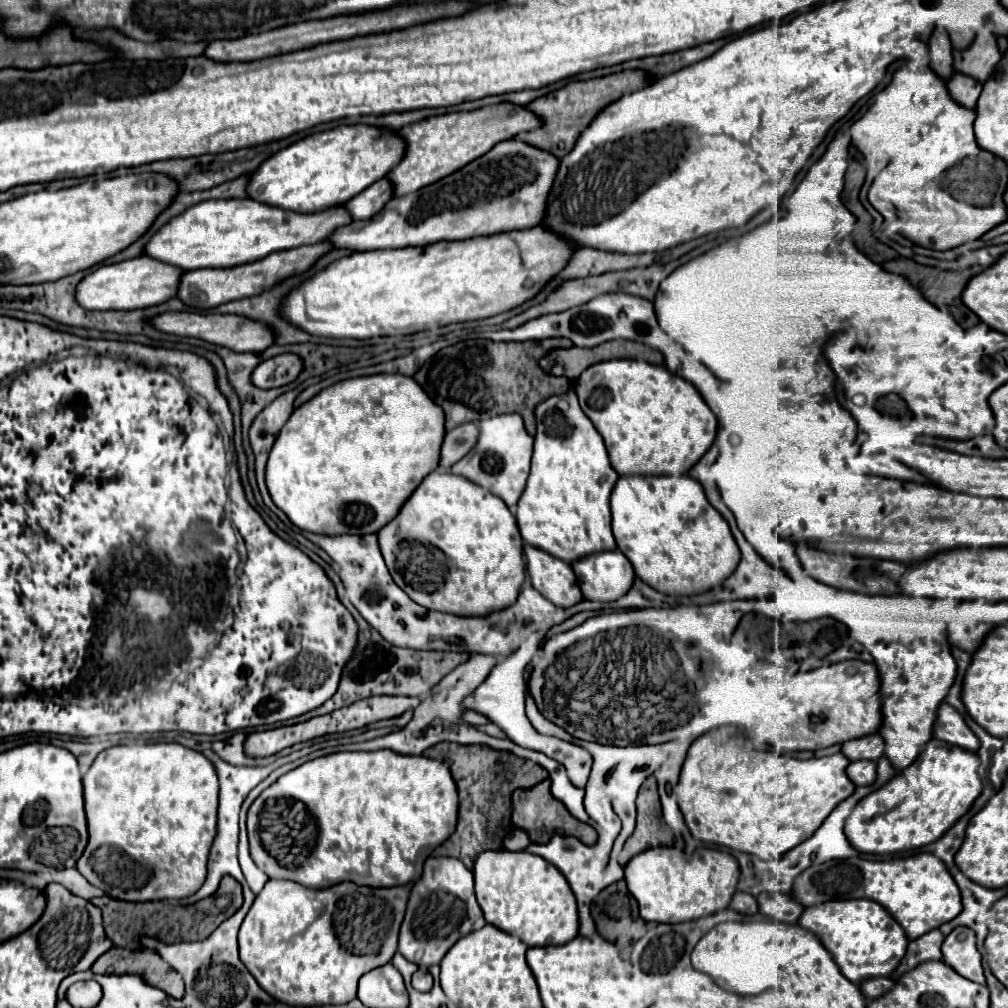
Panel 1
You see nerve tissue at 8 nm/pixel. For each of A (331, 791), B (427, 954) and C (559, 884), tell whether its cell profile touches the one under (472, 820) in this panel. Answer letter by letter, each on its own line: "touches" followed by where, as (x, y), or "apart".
A: touches (457, 819)
B: touches (453, 857)
C: touches (482, 852)

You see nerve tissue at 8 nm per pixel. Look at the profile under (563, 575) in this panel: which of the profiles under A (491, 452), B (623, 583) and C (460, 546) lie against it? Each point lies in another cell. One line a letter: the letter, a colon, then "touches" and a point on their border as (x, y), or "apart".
A: apart
B: touches (577, 580)
C: touches (523, 557)

